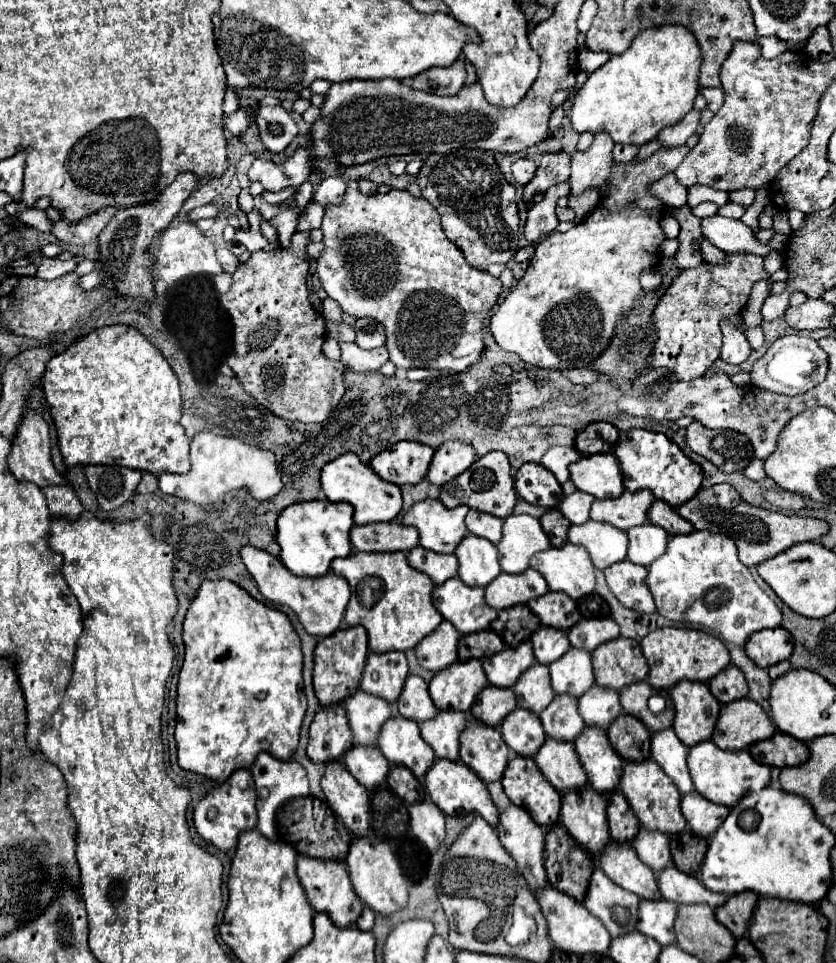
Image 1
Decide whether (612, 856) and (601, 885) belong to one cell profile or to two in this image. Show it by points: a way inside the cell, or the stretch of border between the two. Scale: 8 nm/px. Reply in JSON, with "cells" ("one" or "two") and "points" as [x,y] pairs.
{"cells":"two","points":[[597,866],[601,867],[601,870],[615,884],[636,894],[641,899]]}

